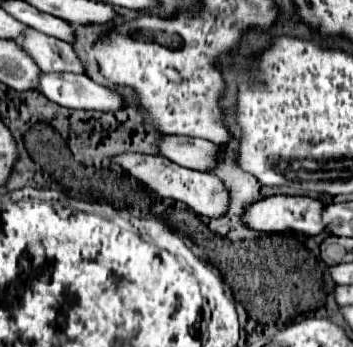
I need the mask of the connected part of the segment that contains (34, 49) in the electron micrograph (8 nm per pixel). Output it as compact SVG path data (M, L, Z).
M28 27L16 43L34 59L42 71L70 71L82 73L82 65L70 43L60 41L52 35L44 35Z

